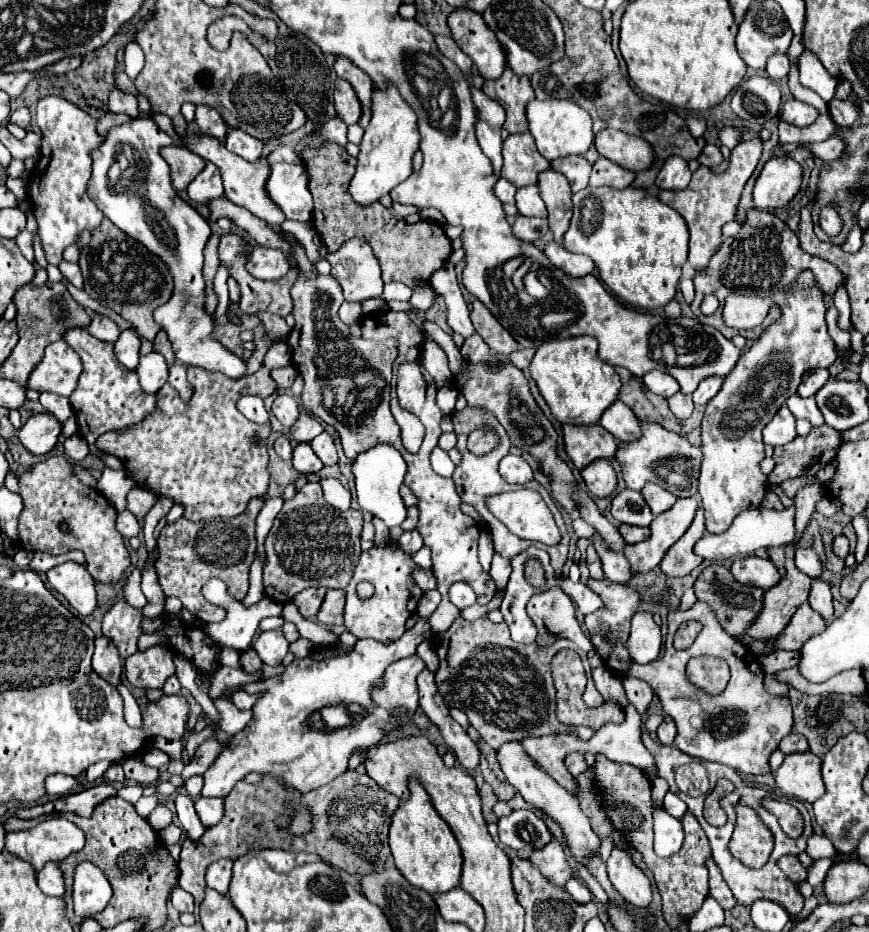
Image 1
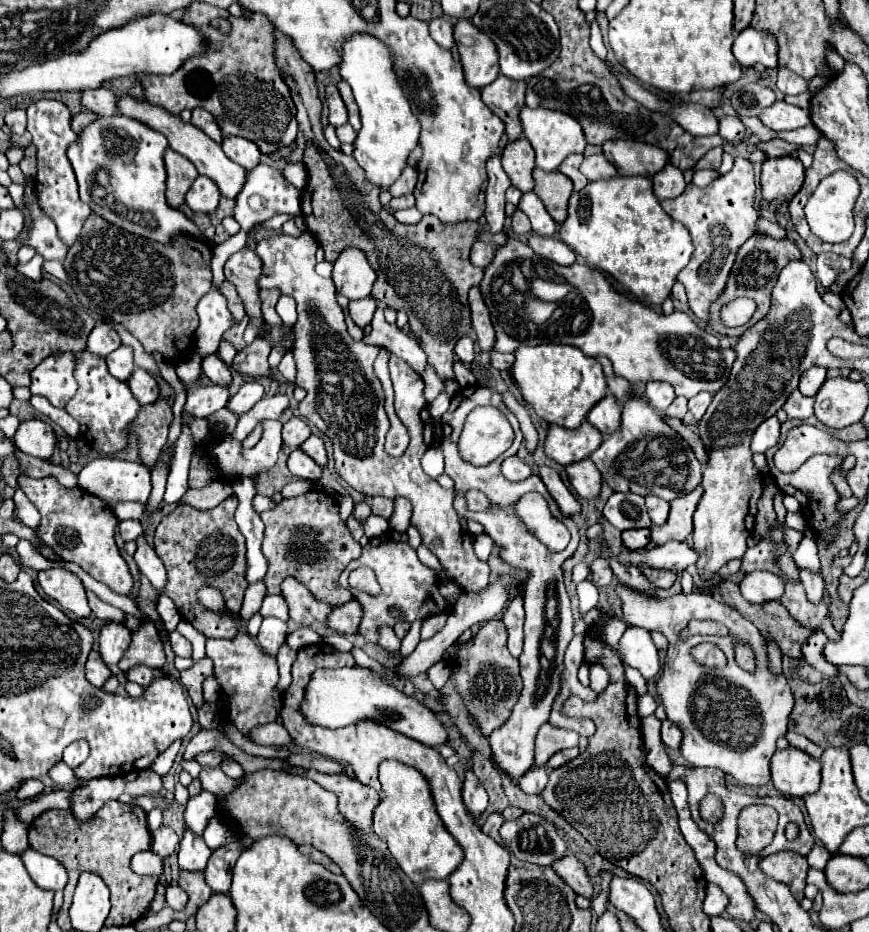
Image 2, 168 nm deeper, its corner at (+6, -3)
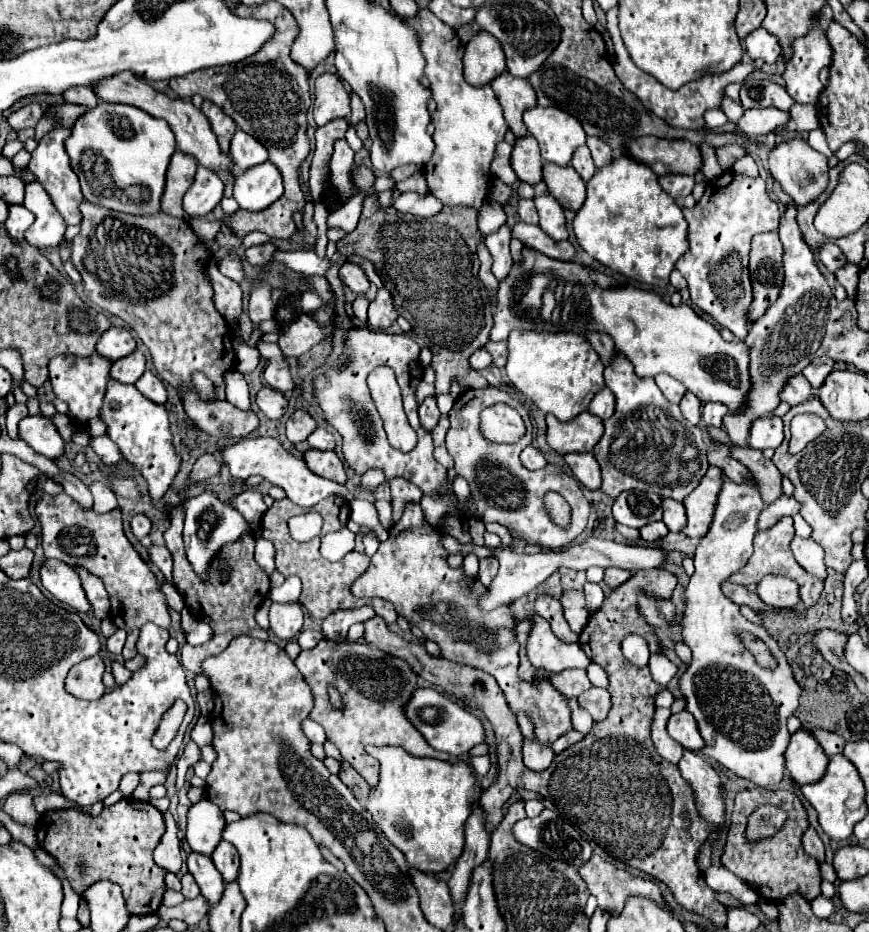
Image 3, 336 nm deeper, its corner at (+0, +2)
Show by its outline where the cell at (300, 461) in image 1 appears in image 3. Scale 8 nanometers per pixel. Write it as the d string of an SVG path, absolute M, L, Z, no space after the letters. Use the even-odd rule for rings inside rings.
M309 449L303 459L307 461L309 469L319 475L319 477L325 477L325 479L333 479L337 483L345 483L347 477L345 477L345 469L343 469L343 463L341 459L337 457L335 451L319 451L319 449Z

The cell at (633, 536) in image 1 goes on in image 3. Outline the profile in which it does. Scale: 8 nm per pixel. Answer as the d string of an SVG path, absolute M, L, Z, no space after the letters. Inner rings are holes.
M657 521L657 523L651 523L651 525L647 525L647 527L641 527L639 531L641 531L641 539L643 539L643 541L651 541L651 543L663 539L663 537L669 533L669 529L665 527L663 521Z

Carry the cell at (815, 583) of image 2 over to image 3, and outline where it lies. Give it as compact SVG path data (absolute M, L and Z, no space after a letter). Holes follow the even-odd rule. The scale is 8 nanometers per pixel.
M795 537L791 541L791 551L805 571L811 571L811 575L819 575L819 579L827 577L827 567L823 563L823 549L813 539Z

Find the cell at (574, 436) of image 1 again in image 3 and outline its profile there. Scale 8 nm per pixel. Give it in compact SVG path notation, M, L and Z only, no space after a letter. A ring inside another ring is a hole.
M583 411L571 421L559 421L555 415L547 415L547 443L559 455L591 451L601 435L603 423L589 411Z

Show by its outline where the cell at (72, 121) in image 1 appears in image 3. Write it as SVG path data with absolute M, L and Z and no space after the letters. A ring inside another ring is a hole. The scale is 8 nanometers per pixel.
M57 127L53 129L51 133L47 133L37 149L31 153L31 163L29 163L29 171L35 175L35 179L43 185L43 189L49 193L55 209L61 213L63 221L67 225L77 225L81 221L81 211L79 211L79 205L83 203L83 195L81 195L81 187L79 187L79 179L77 175L73 173L71 169L71 163L67 159L67 153L65 153L65 139L67 139L67 133L69 129L67 127Z

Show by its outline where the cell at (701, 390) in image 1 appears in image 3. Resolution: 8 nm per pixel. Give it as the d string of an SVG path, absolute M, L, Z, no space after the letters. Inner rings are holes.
M705 403L701 419L703 419L703 423L721 429L723 427L723 415L727 415L727 413L729 413L729 409L723 407L723 403L721 405L719 403Z

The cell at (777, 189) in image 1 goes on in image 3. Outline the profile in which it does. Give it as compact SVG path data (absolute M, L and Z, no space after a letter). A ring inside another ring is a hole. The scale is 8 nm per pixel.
M793 137L789 141L779 143L771 153L769 153L769 171L773 179L777 179L783 187L783 191L797 203L797 205L809 205L813 203L829 183L829 165L827 157L819 151L815 151L807 141Z

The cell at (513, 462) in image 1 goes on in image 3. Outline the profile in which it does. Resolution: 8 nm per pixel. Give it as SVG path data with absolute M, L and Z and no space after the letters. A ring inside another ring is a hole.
M529 445L529 447L523 449L523 453L521 453L521 461L525 463L527 469L541 469L541 467L547 465L545 455L543 455L537 447L533 447L533 445Z

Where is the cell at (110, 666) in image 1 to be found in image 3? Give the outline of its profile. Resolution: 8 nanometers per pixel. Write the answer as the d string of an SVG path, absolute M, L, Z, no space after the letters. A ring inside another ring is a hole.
M99 655L77 663L75 667L71 667L65 679L65 691L83 701L99 699L105 693L105 685L101 681L103 671L105 671L105 665Z

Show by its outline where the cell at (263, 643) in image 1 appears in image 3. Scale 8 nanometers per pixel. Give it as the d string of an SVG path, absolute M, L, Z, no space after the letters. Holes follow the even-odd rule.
M273 603L269 611L271 631L279 639L293 639L303 625L301 603Z

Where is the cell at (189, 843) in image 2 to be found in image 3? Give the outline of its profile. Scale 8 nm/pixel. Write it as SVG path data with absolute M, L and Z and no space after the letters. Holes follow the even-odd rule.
M189 855L187 857L187 867L191 871L191 875L195 877L197 885L201 887L201 895L205 897L207 905L213 907L221 901L223 897L223 889L225 889L225 883L219 875L219 871L215 869L213 861L207 859L205 855Z

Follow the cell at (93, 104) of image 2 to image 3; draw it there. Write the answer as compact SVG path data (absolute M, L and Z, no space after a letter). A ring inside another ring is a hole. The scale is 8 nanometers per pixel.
M71 87L71 89L67 89L67 91L63 93L63 99L65 99L67 103L83 105L83 107L87 107L87 109L95 107L97 101L99 101L97 95L95 95L89 87Z

